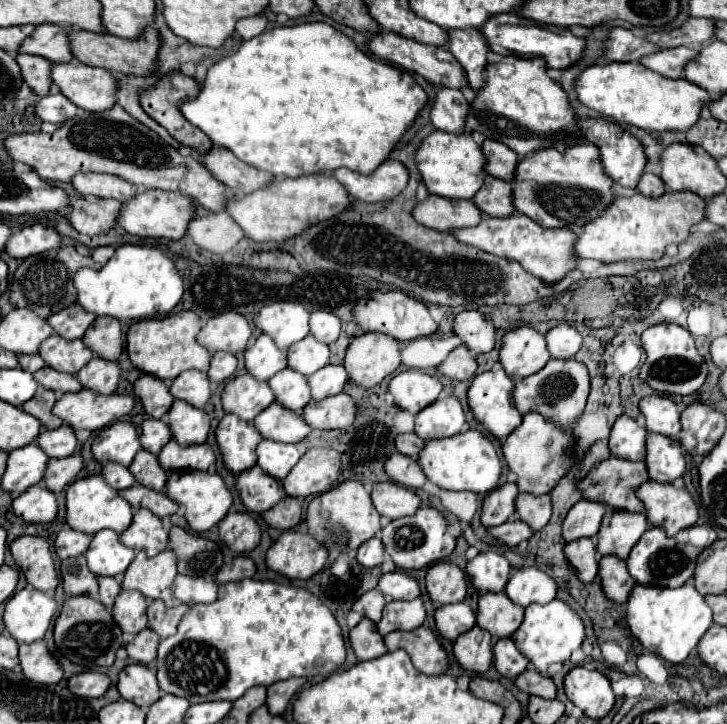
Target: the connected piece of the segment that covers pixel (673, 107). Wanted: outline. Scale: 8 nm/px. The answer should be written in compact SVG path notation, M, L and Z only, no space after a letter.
M609 62L587 68L577 80L579 100L591 110L613 118L617 124L627 124L643 130L689 130L701 110L711 102L707 90L681 78L671 80L647 70L641 62Z

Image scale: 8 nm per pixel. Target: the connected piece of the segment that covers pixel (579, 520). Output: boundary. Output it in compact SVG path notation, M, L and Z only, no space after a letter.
M579 500L565 516L563 520L563 540L573 542L579 538L591 538L599 530L599 522L603 514L607 512L607 506L589 502L589 500Z

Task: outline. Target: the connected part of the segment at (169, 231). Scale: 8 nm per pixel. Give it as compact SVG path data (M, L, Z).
M147 190L139 194L135 200L125 202L119 214L117 224L125 228L129 234L139 238L165 238L165 240L181 240L189 228L189 222L195 218L195 202L191 206L191 198L179 192L161 192L161 190Z

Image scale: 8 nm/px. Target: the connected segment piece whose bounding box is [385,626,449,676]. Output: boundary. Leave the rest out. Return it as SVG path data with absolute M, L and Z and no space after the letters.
M425 626L415 628L411 632L391 632L385 636L385 646L393 650L405 650L411 654L413 664L419 672L437 676L447 672L449 660L445 650L441 648L439 638Z

